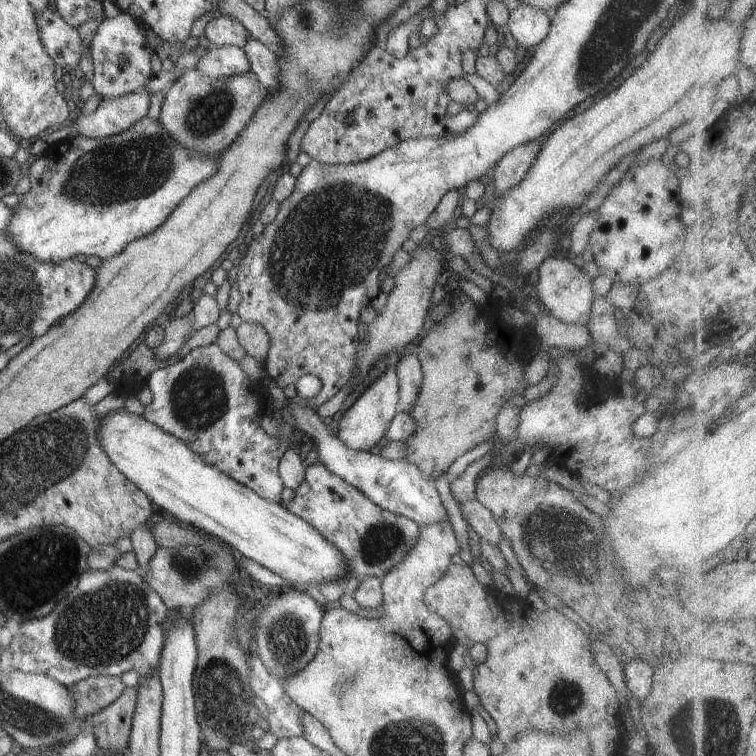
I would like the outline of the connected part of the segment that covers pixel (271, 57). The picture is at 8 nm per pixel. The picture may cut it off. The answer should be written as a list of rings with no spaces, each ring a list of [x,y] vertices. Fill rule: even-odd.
[[[252,35],[247,38],[243,49],[250,61],[251,71],[259,78],[259,82],[266,90],[266,96],[281,88],[278,82],[280,68],[277,65],[276,52]]]

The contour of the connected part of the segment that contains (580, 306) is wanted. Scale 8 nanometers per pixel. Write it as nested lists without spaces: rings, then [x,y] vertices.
[[[548,257],[539,267],[535,297],[543,302],[542,309],[566,324],[586,325],[591,317],[593,300],[597,296],[592,279],[568,258]]]

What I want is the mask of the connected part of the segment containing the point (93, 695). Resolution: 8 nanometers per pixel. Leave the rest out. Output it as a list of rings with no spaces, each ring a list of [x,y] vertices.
[[[120,675],[86,677],[68,687],[75,698],[75,715],[86,718],[108,708],[124,692]]]

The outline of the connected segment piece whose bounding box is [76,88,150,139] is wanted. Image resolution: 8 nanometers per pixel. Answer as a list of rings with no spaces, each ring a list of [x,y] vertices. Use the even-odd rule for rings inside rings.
[[[144,88],[124,96],[106,97],[100,101],[95,112],[87,116],[81,114],[76,119],[79,135],[91,139],[117,135],[146,117],[149,106],[150,95]]]

